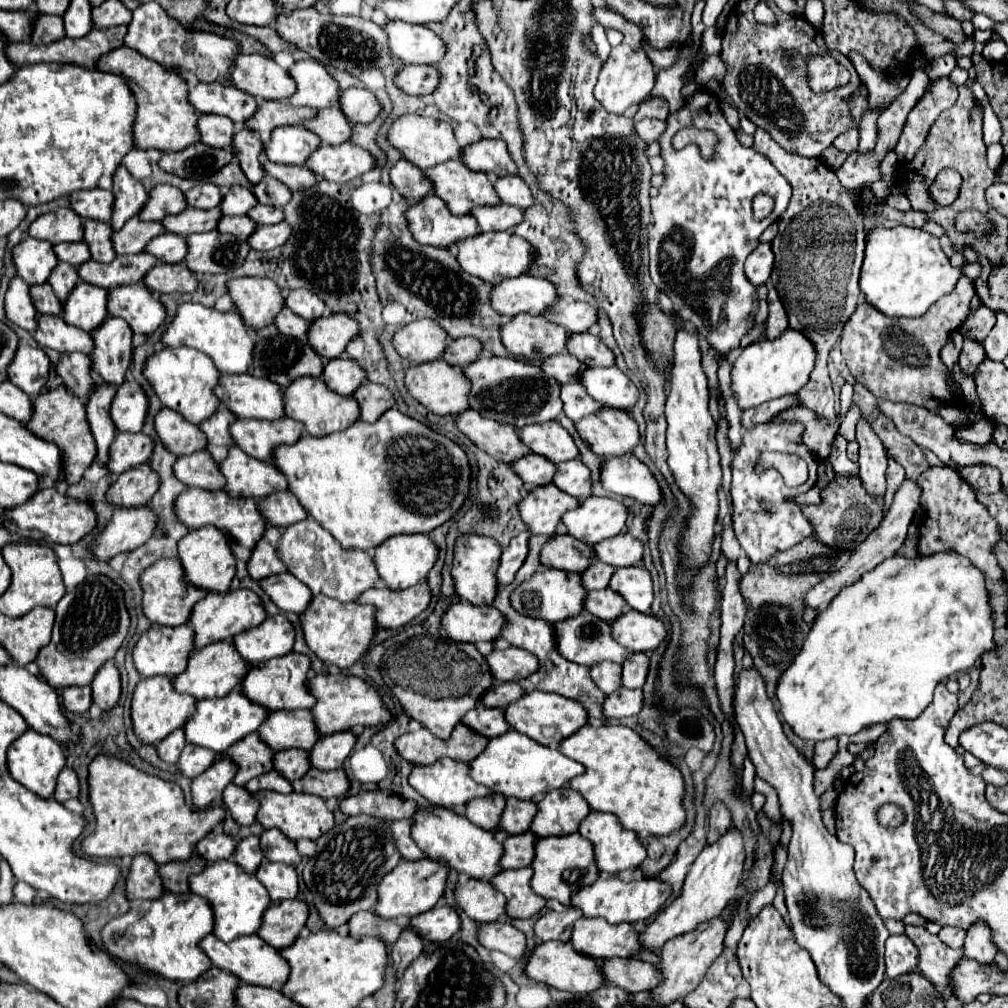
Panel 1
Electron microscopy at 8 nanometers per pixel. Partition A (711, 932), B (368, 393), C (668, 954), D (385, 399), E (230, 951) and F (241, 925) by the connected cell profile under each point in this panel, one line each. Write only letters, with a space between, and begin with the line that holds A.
A C
B D
E
F

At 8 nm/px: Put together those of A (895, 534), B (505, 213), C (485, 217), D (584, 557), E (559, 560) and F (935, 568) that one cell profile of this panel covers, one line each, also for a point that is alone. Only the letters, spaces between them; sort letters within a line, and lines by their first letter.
A
B C
D E
F

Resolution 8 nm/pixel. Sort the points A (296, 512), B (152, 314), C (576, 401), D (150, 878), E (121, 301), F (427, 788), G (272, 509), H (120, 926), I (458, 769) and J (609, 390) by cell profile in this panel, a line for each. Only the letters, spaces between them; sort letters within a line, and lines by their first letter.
A G
B E
C
D
F I
H
J

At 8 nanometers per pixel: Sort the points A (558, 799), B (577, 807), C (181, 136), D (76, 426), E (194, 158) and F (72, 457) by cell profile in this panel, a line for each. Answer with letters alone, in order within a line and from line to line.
A B
C
D F
E

